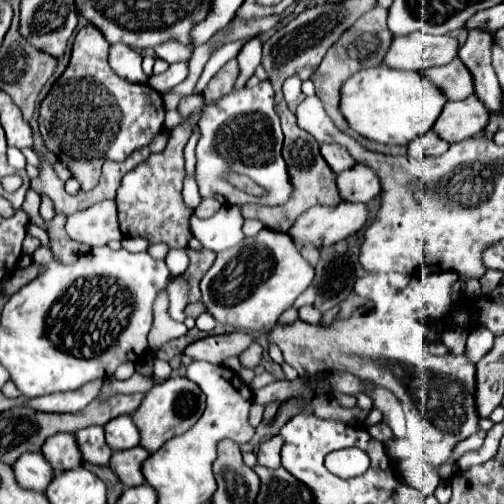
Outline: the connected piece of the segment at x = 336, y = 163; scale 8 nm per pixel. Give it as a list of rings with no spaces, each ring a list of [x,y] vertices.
[[[322,144],[320,150],[322,150],[324,160],[328,162],[328,166],[330,166],[336,174],[340,174],[340,172],[344,172],[344,170],[348,170],[348,168],[352,168],[352,166],[356,164],[356,160],[354,160],[354,158],[348,154],[348,150],[344,150],[344,146],[340,146],[340,144]]]

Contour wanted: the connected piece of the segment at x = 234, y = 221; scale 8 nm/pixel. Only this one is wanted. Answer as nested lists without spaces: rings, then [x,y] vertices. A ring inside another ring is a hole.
[[[222,206],[208,220],[200,220],[192,216],[190,230],[202,242],[204,248],[218,254],[232,246],[238,246],[246,238],[242,232],[242,222],[244,218],[238,206]]]

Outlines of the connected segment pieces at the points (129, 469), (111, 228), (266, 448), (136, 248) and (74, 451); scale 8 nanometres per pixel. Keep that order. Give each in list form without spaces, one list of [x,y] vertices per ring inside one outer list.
[[[142,446],[122,450],[122,452],[114,452],[110,468],[118,474],[118,478],[122,480],[124,486],[140,486],[146,482],[144,474],[142,474],[142,462],[148,456],[150,454]]]
[[[102,200],[94,206],[80,210],[78,214],[68,216],[66,234],[88,246],[106,246],[112,240],[122,240],[122,232],[118,228],[118,212],[114,200]]]
[[[278,436],[266,440],[258,450],[258,462],[266,468],[278,468],[280,466],[280,446],[282,446],[282,438]]]
[[[136,236],[136,238],[124,238],[124,240],[122,240],[122,246],[124,246],[126,250],[130,250],[130,252],[146,252],[148,246],[150,246],[150,242],[148,242],[146,238]]]
[[[74,434],[50,436],[42,446],[42,454],[46,456],[46,460],[52,464],[52,468],[56,472],[64,472],[64,470],[72,470],[72,468],[82,466],[80,446],[78,446]]]

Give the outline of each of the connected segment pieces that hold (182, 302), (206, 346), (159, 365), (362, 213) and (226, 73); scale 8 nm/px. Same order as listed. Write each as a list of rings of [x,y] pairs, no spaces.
[[[180,274],[176,278],[172,278],[172,282],[168,284],[168,298],[170,298],[170,306],[168,306],[168,314],[172,320],[184,322],[186,314],[184,308],[190,304],[188,302],[190,296],[190,286],[188,286],[188,276]]]
[[[232,332],[222,336],[208,336],[198,342],[192,342],[184,354],[194,360],[206,360],[212,364],[222,364],[230,356],[240,356],[254,338],[248,332]]]
[[[154,359],[154,379],[157,381],[164,381],[169,378],[172,368],[168,362],[164,360]]]
[[[340,202],[336,206],[312,206],[306,210],[288,234],[294,240],[314,246],[330,246],[356,234],[368,222],[368,206]]]
[[[234,58],[234,60],[230,60],[230,62],[226,62],[226,64],[220,68],[220,72],[218,72],[218,74],[208,82],[208,86],[204,88],[204,92],[202,92],[204,104],[212,104],[212,102],[216,102],[218,98],[222,98],[224,94],[230,94],[234,82],[236,82],[236,78],[238,78],[238,74],[240,74],[238,60]]]

